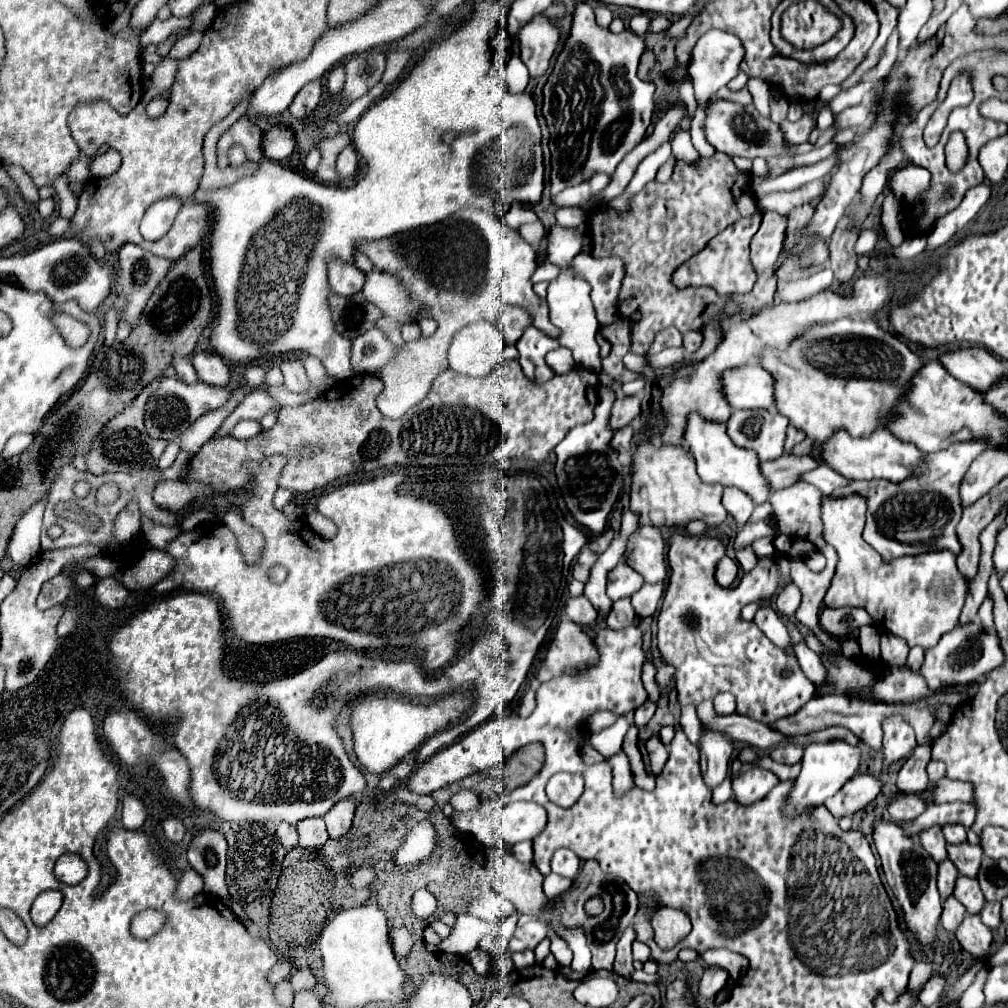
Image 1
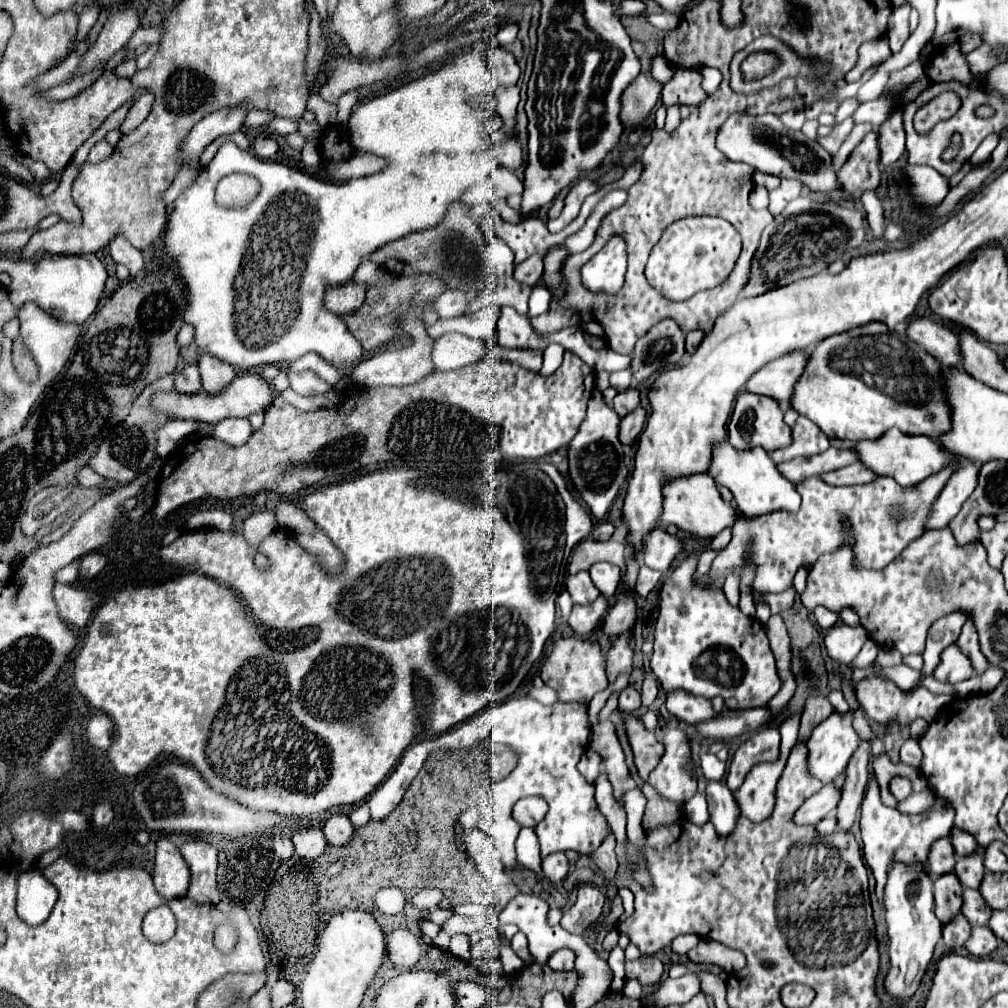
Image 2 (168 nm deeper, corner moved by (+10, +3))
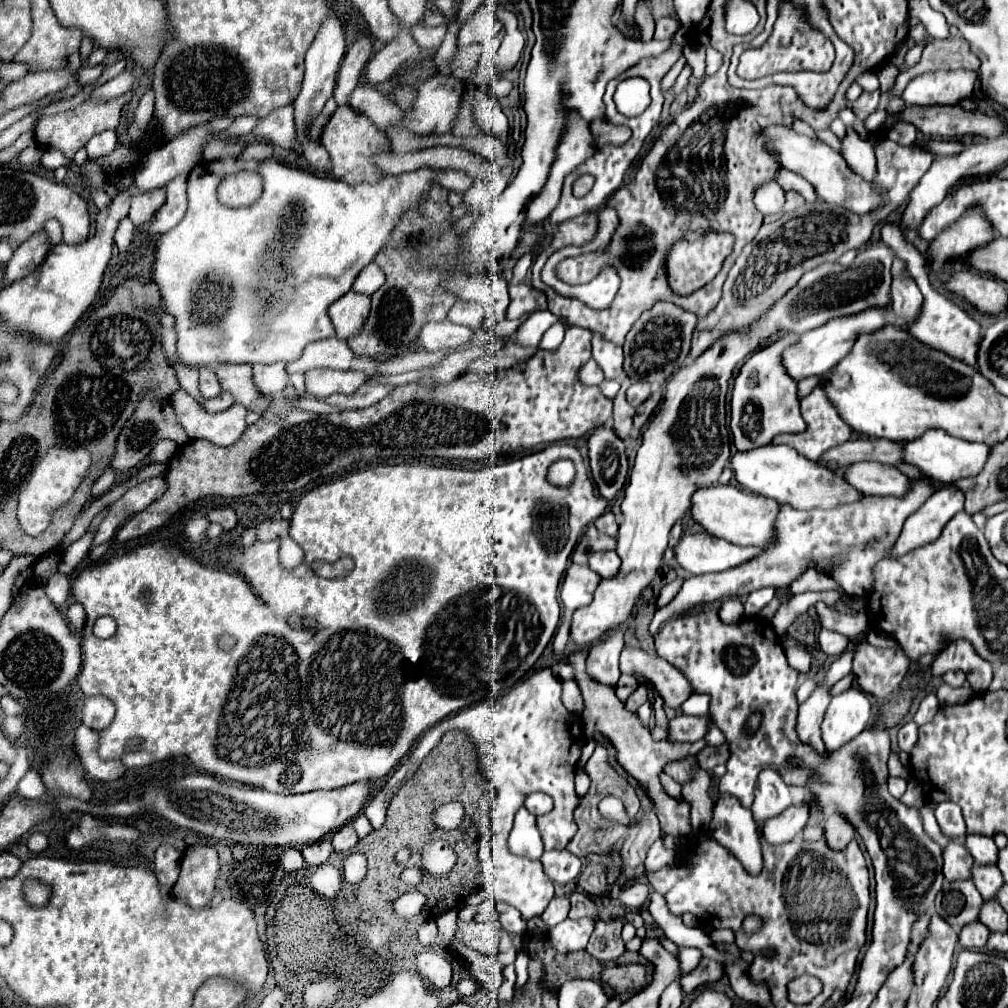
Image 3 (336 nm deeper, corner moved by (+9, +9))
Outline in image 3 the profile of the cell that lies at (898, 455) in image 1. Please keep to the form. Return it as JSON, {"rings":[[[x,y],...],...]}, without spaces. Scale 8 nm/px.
{"rings":[[[931,429],[923,437],[907,441],[905,451],[907,451],[907,459],[903,459],[905,463],[917,465],[923,471],[923,475],[927,475],[931,479],[953,483],[953,481],[963,479],[963,477],[977,477],[989,459],[991,447],[987,447],[985,443],[955,439],[955,437],[947,435],[945,431]]]}

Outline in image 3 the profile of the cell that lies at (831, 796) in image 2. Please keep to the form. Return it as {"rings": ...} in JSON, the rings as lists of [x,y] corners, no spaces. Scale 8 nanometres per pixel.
{"rings":[[[797,803],[791,809],[783,811],[783,815],[777,815],[763,823],[763,839],[771,845],[787,843],[805,827],[807,819],[809,819],[809,805]]]}

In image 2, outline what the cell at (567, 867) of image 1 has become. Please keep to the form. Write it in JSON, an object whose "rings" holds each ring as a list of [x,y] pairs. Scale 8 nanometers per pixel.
{"rings":[[[558,851],[558,853],[550,853],[548,857],[542,859],[542,869],[546,873],[546,877],[550,879],[550,883],[558,883],[564,881],[566,875],[570,873],[570,863],[566,853]]]}

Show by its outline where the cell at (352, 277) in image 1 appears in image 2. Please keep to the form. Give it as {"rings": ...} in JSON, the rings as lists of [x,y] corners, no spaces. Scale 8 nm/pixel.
{"rings":[[[348,281],[336,287],[328,287],[324,305],[336,315],[346,315],[364,303],[364,295],[366,295],[366,285]]]}

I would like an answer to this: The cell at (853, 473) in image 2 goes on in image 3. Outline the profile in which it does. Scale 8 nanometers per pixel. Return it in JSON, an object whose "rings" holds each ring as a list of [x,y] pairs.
{"rings":[[[863,461],[849,465],[845,471],[847,471],[847,479],[851,479],[851,483],[859,487],[859,491],[867,491],[871,495],[901,499],[911,489],[911,481],[895,465]]]}

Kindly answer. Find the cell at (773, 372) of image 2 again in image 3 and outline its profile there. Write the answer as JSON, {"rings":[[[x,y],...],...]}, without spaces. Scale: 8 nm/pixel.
{"rings":[[[891,305],[867,307],[867,309],[853,313],[853,315],[835,317],[835,319],[827,321],[825,325],[821,325],[819,329],[803,333],[799,337],[799,343],[795,343],[795,347],[787,347],[787,353],[783,353],[783,363],[787,367],[787,373],[795,375],[795,379],[799,379],[799,381],[803,377],[811,377],[811,375],[825,375],[851,351],[851,347],[855,345],[859,335],[875,333],[889,323],[889,309],[891,309]]]}

